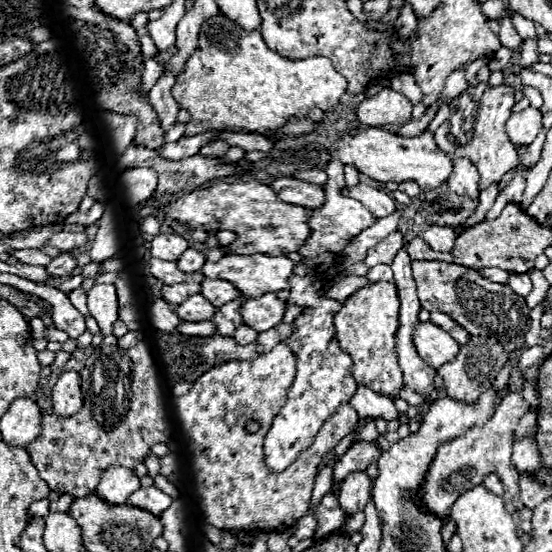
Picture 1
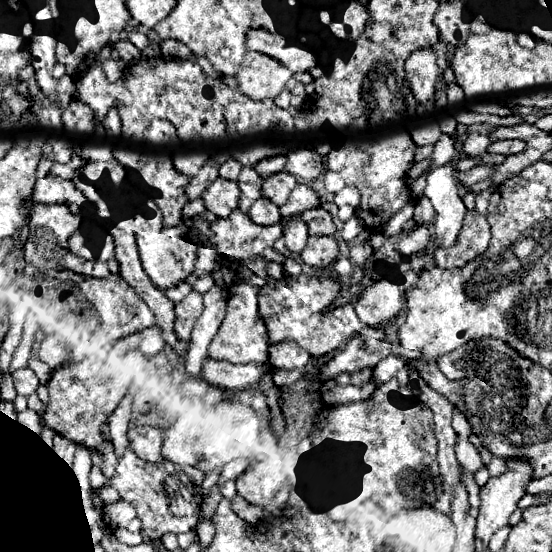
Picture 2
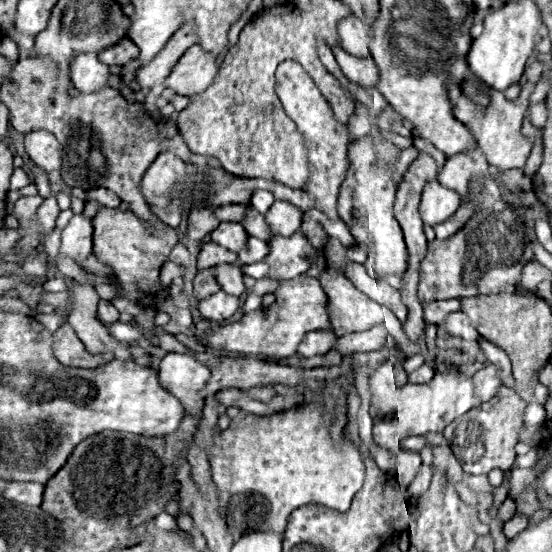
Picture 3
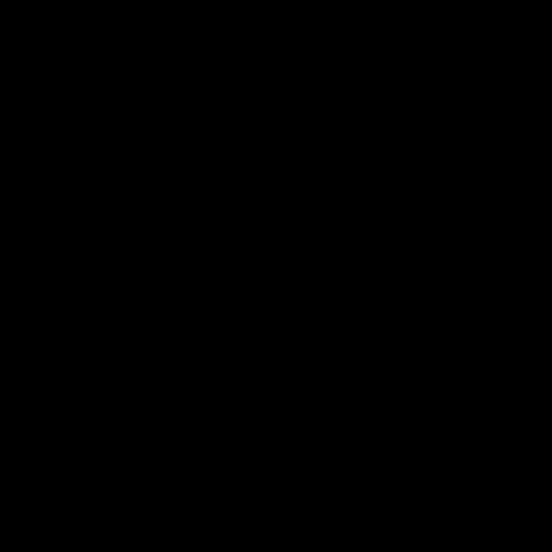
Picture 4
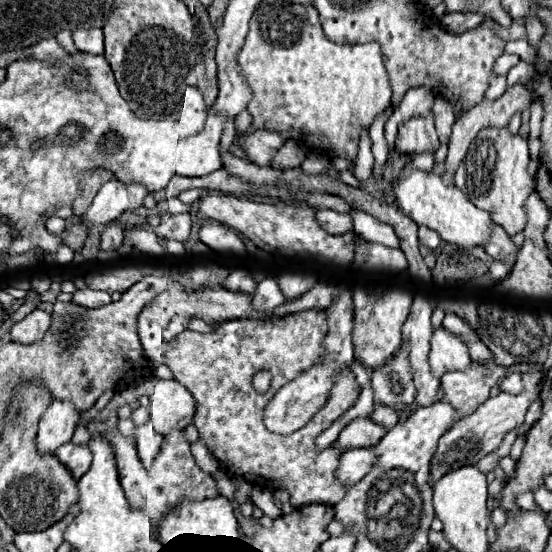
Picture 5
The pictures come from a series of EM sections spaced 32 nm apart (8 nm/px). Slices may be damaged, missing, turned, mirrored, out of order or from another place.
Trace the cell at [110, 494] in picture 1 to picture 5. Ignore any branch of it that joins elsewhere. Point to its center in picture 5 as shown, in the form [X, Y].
[56, 424]

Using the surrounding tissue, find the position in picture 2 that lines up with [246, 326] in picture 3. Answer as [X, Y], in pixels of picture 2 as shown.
[305, 286]

